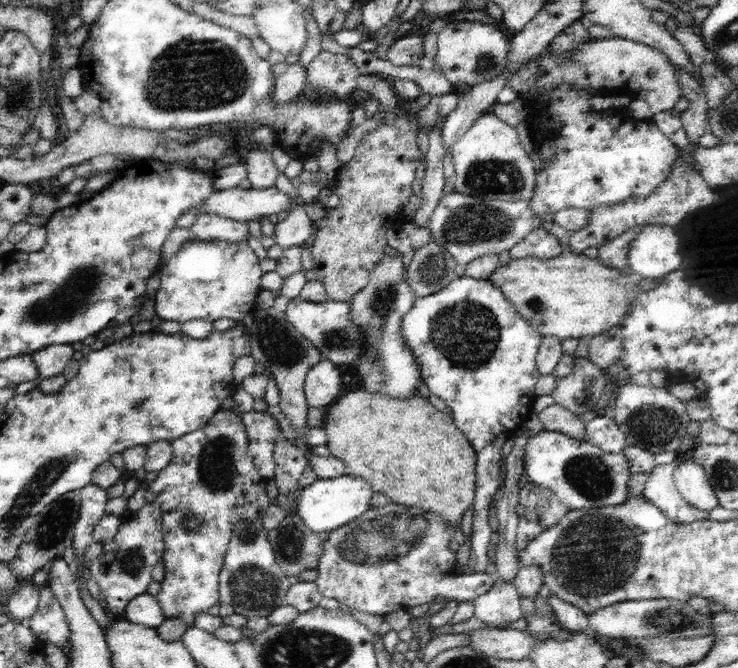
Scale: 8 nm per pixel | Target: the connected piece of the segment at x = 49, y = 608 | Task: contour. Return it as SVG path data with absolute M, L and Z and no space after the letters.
M49 587L40 590L38 609L27 624L33 633L43 638L43 643L60 648L69 646L69 625L64 608Z

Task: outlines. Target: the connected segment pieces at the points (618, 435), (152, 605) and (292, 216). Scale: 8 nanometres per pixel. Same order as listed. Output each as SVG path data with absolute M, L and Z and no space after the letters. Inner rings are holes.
M611 415L594 417L583 423L585 439L604 452L623 452L626 448L625 434Z
M148 593L134 598L127 605L122 618L133 624L150 628L158 628L162 622L165 622L158 600Z
M296 206L296 208L294 208L294 210L292 210L288 216L286 216L286 218L278 221L274 225L273 238L275 239L275 244L280 244L283 249L292 248L293 246L301 246L305 240L308 240L308 238L310 238L313 225L317 225L318 227L318 224L313 222L307 216L303 206Z

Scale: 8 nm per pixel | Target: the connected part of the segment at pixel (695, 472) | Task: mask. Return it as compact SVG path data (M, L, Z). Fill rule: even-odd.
M678 463L674 469L673 479L676 488L687 503L708 512L719 506L714 487L700 463Z

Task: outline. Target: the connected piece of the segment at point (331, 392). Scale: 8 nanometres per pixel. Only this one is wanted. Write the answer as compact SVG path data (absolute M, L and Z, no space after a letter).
M320 359L304 381L304 392L309 406L326 410L339 396L342 390L342 374L329 360Z

